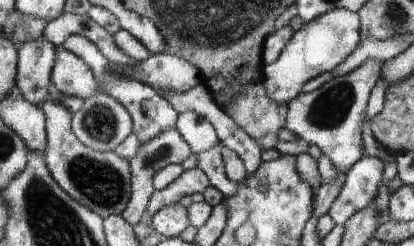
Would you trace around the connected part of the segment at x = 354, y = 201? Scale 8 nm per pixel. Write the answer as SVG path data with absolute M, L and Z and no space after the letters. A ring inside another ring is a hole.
M366 156L345 172L340 196L329 212L335 224L343 226L354 213L372 202L379 187L383 165L374 157Z

